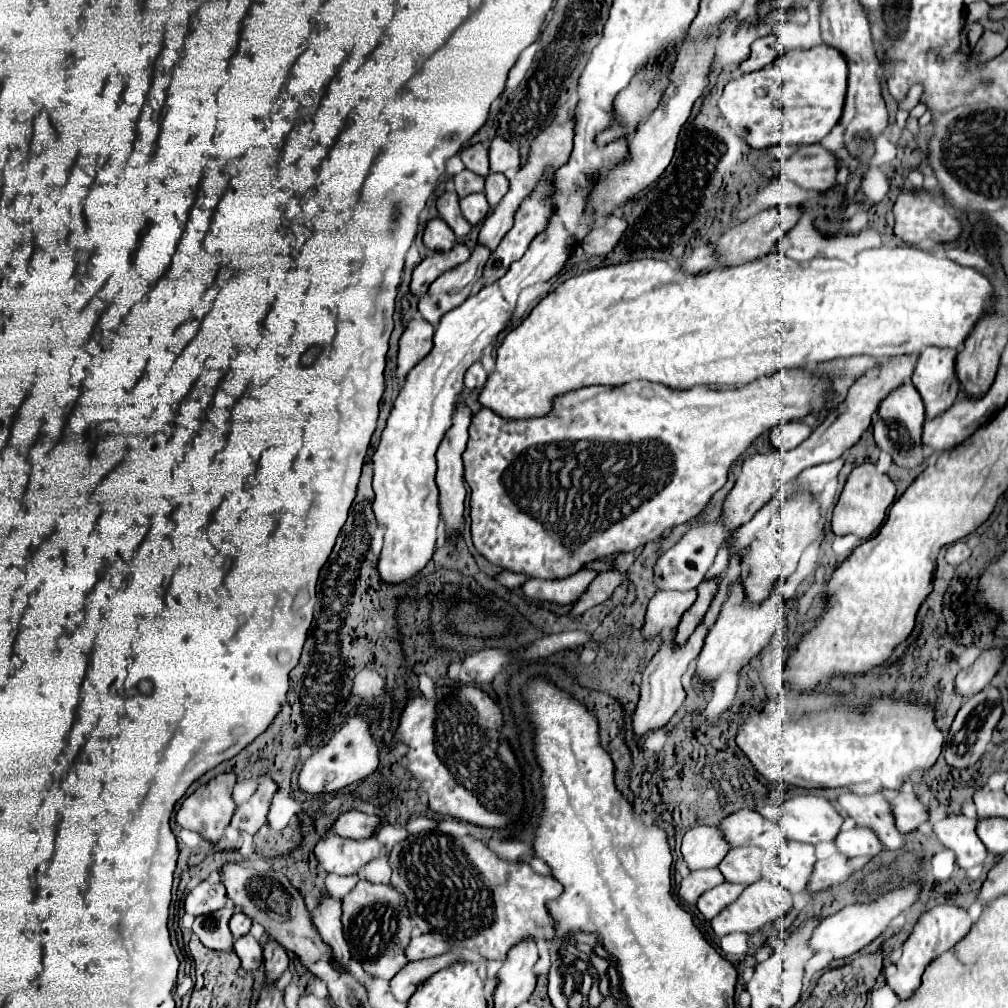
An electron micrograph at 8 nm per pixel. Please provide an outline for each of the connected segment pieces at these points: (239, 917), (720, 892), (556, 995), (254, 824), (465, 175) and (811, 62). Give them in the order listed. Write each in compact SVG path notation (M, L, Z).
M236 912L236 914L230 918L230 930L232 930L232 936L234 936L234 938L240 938L240 936L248 934L250 924L252 924L252 922L250 922L250 918L248 918L246 914Z
M724 882L724 884L720 884L720 886L716 886L716 888L708 890L708 892L704 892L704 894L698 898L696 906L698 906L698 910L704 914L704 918L710 920L710 918L714 918L722 908L726 908L728 904L732 904L732 902L742 894L744 888L746 888L744 884L728 884L728 882Z
M554 960L554 964L552 964L552 968L550 968L548 980L550 980L550 984L548 984L548 996L550 996L552 1004L568 1004L568 998L566 998L566 996L564 996L564 992L562 992L562 984L558 984L556 960Z
M270 778L260 782L256 794L248 802L237 807L230 824L240 832L256 834L268 822L268 806L274 792L276 792L276 784Z
M462 170L460 174L454 176L454 184L456 184L456 194L460 198L468 196L468 194L474 194L474 192L484 192L484 178L470 172L470 170Z
M776 36L758 38L752 44L752 54L740 64L744 76L728 82L718 102L730 130L756 150L776 144L818 144L836 126L844 106L848 72L844 56L836 48L820 44L810 50L780 52Z

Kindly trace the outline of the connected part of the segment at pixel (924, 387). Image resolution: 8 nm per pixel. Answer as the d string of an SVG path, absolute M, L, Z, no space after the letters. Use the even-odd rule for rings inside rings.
M934 346L918 356L912 382L922 396L928 420L946 412L960 394L958 378L954 374L954 358L954 350Z

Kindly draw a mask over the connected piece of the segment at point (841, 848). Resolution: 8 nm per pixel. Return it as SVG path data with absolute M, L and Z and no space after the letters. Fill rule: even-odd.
M852 828L848 832L840 832L834 840L836 850L848 858L852 856L862 856L862 858L874 858L882 848L872 834L872 830L862 830L862 828Z

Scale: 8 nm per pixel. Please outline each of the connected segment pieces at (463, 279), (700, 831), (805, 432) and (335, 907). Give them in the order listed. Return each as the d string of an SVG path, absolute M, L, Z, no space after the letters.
M476 246L468 262L436 278L418 302L420 316L436 326L446 312L460 306L470 296L470 286L482 276L488 256L490 254L484 246Z
M696 826L684 834L680 852L690 870L702 870L716 868L722 862L728 848L730 846L724 842L718 828Z
M786 422L786 424L772 428L770 442L776 450L788 452L788 450L796 448L798 444L802 444L810 436L810 432L812 432L812 428L802 422Z
M326 896L314 914L314 924L318 926L318 932L324 940L324 944L330 948L330 956L332 960L342 966L344 970L348 970L350 966L350 948L344 940L342 934L342 922L340 922L340 902L334 900L332 896Z

